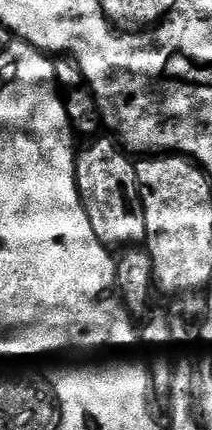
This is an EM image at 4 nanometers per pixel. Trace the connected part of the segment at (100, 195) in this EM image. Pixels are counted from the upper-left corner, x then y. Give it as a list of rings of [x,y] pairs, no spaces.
[[[97,135],[76,154],[76,185],[80,200],[94,226],[94,234],[106,246],[136,246],[144,240],[146,218],[133,157],[111,135]]]

